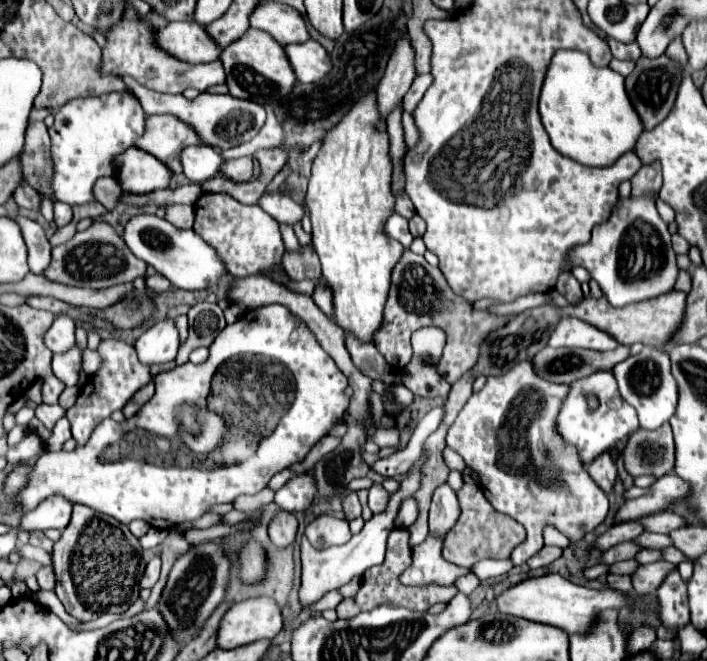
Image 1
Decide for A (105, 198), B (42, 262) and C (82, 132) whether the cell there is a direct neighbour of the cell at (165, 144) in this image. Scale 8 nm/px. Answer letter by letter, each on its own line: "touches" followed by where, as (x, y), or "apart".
A: apart
B: apart
C: touches (142, 132)

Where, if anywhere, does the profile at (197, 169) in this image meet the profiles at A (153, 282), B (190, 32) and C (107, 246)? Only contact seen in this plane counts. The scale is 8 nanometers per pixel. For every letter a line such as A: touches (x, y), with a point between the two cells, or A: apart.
A: apart
B: apart
C: apart

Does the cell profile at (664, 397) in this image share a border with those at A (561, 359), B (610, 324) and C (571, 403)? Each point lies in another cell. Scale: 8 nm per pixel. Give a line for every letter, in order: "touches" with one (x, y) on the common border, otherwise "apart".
A: touches (621, 361)
B: touches (652, 346)
C: touches (624, 398)

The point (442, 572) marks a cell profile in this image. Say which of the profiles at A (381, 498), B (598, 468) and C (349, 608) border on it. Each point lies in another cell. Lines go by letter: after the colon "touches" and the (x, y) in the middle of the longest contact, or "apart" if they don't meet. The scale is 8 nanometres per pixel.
A: apart
B: apart
C: touches (418, 586)

